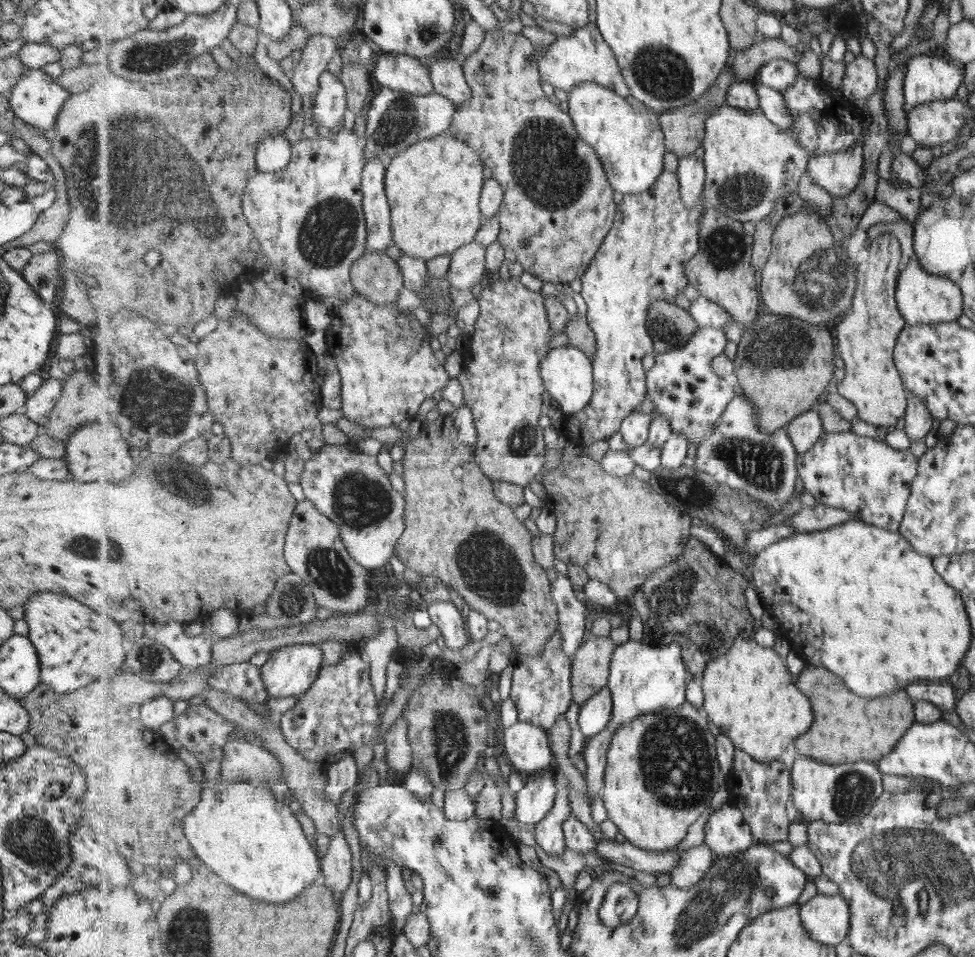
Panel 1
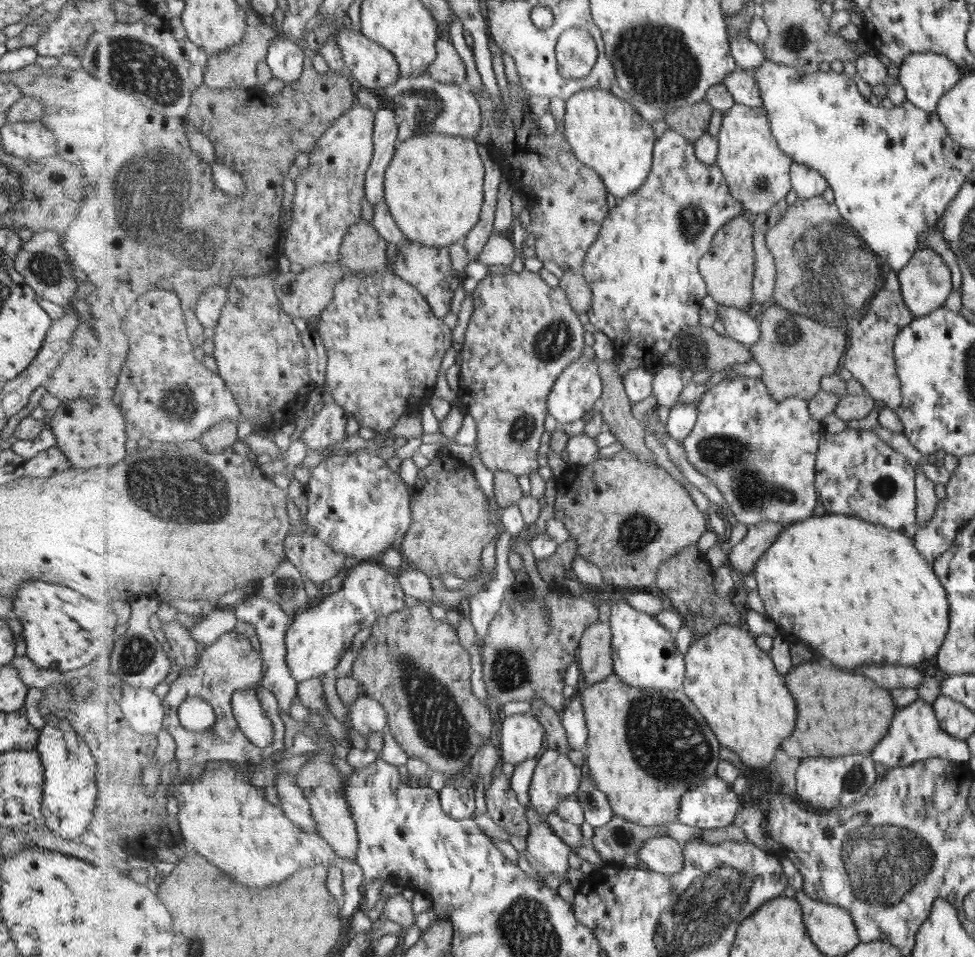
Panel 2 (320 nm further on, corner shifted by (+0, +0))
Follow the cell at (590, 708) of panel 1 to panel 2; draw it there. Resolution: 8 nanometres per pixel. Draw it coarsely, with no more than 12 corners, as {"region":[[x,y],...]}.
{"region":[[582,698],[563,711],[571,748],[587,754],[589,729]]}

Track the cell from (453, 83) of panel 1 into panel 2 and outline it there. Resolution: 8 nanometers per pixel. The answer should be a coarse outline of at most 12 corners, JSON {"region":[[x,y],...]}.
{"region":[[445,35],[427,74],[442,83],[466,86],[467,68]]}

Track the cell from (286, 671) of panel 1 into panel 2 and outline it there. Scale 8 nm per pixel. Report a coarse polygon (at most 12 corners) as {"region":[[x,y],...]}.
{"region":[[350,566],[341,589],[292,618],[287,662],[334,672],[357,632],[405,608],[396,573]]}

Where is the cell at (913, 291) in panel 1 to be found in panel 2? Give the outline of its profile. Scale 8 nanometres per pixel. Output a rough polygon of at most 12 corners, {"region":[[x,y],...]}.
{"region":[[917,250],[898,277],[915,318],[943,307],[951,276],[943,256]]}

